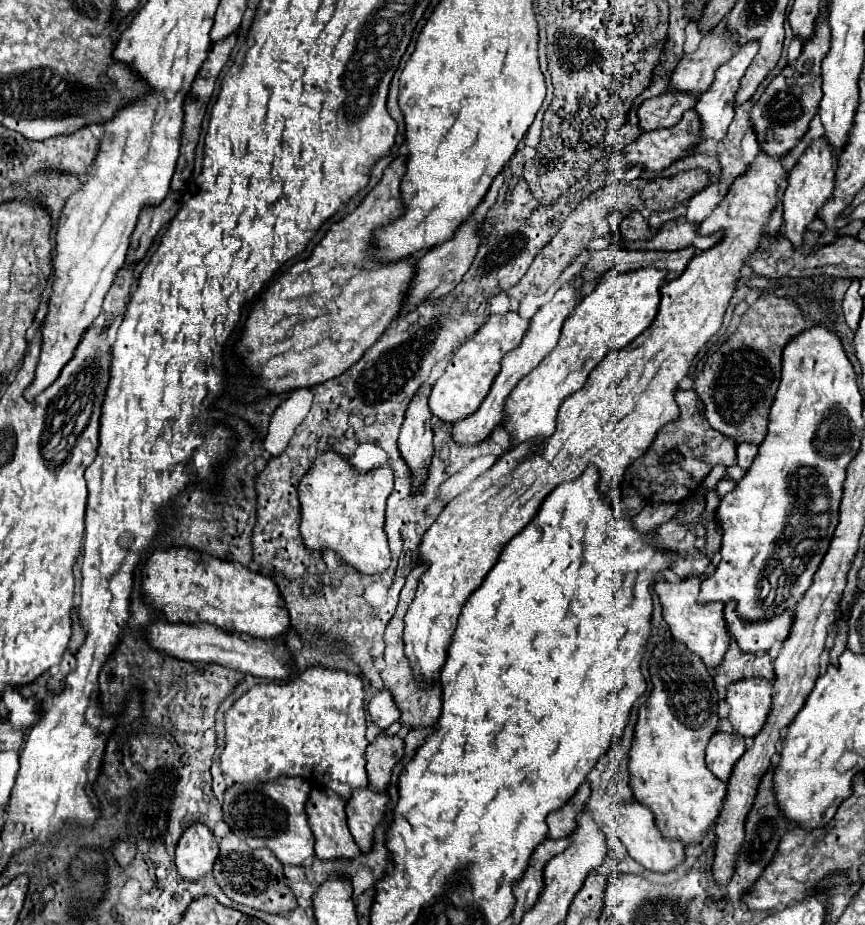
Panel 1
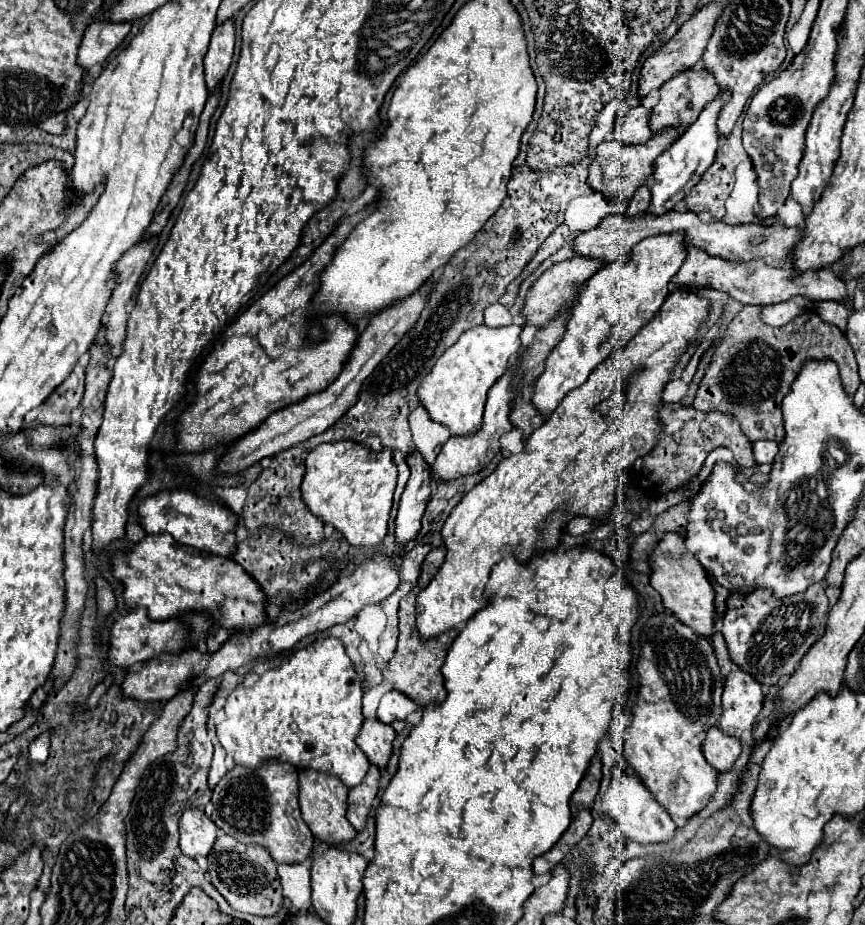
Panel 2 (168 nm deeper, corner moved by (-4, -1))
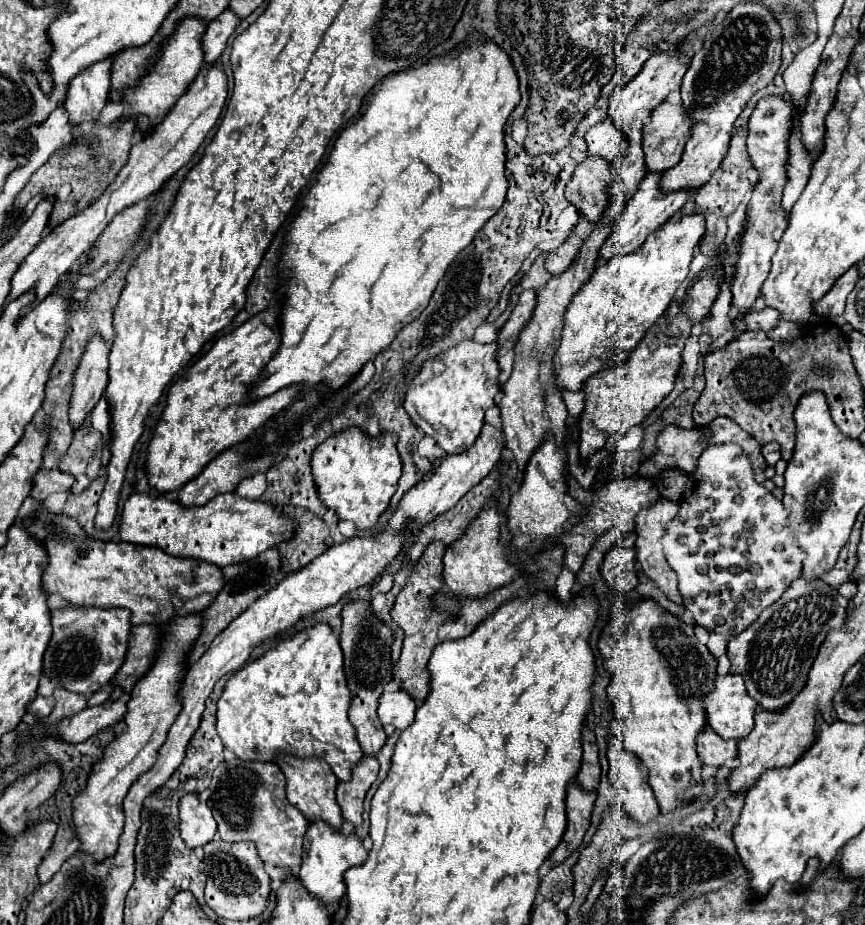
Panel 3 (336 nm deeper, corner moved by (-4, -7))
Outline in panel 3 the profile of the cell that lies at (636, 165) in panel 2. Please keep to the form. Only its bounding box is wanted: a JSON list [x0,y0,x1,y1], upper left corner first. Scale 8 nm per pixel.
[564,157,610,223]

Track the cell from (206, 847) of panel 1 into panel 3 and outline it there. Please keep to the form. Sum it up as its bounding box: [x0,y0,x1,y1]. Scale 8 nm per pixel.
[180,793,216,847]

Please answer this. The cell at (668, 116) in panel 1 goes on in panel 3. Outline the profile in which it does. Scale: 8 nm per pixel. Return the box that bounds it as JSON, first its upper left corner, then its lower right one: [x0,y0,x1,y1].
[584,119,628,161]

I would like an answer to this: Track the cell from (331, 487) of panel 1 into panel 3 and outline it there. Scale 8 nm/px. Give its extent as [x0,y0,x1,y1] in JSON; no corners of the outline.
[312,427,402,529]

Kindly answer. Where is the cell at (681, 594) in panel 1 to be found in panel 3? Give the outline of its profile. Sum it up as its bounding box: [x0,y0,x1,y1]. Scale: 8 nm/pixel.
[636,497,680,603]

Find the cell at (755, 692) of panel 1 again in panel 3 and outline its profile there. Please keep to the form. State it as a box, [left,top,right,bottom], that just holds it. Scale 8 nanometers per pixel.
[704,675,756,739]

